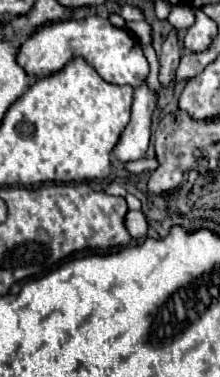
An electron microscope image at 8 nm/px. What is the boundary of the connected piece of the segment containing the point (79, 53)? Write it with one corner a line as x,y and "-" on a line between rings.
86,16
78,20
66,20
66,22
54,22
48,26
38,28
34,34
30,34
16,50
16,62
24,68
24,72
30,78
46,78
62,70
72,58
84,58
106,82
110,84
130,84
140,86
150,68
148,62
136,44
136,40
130,36
128,30
112,26
102,16

